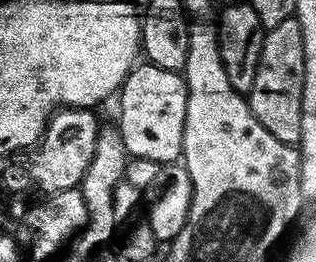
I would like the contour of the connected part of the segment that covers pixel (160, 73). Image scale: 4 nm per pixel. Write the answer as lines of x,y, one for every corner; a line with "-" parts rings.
145,61
134,66
119,92
121,108
117,111
115,126
121,131
123,145
132,157
147,157
168,165
181,159
183,125
187,117
187,85
184,74
159,69

